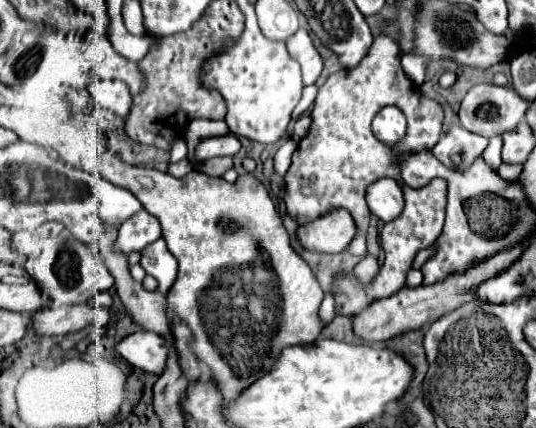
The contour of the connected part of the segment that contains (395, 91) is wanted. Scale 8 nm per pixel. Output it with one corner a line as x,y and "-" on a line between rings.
379,35
363,61
353,69
339,69
325,85
319,87
311,117
313,125
307,137
303,137
293,153
293,163
285,175
285,207
291,219
299,225
317,219
331,207
345,207
351,211
357,229
367,231
371,211
365,201
367,187
385,177
398,179
399,167
395,167
395,153
383,147
371,131
373,117
387,105
395,105
407,117
407,137
401,145
403,151
423,151
435,147
441,137
443,107
429,99
409,81
399,61
401,49
387,35

